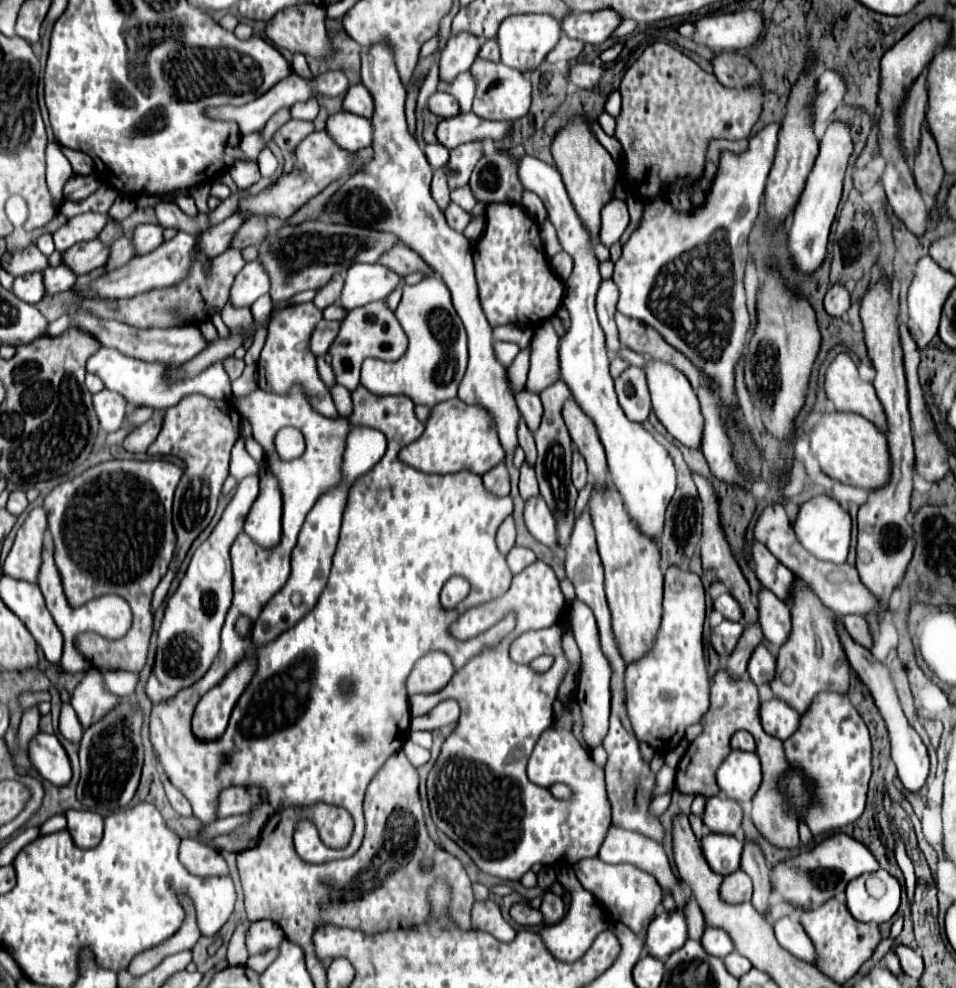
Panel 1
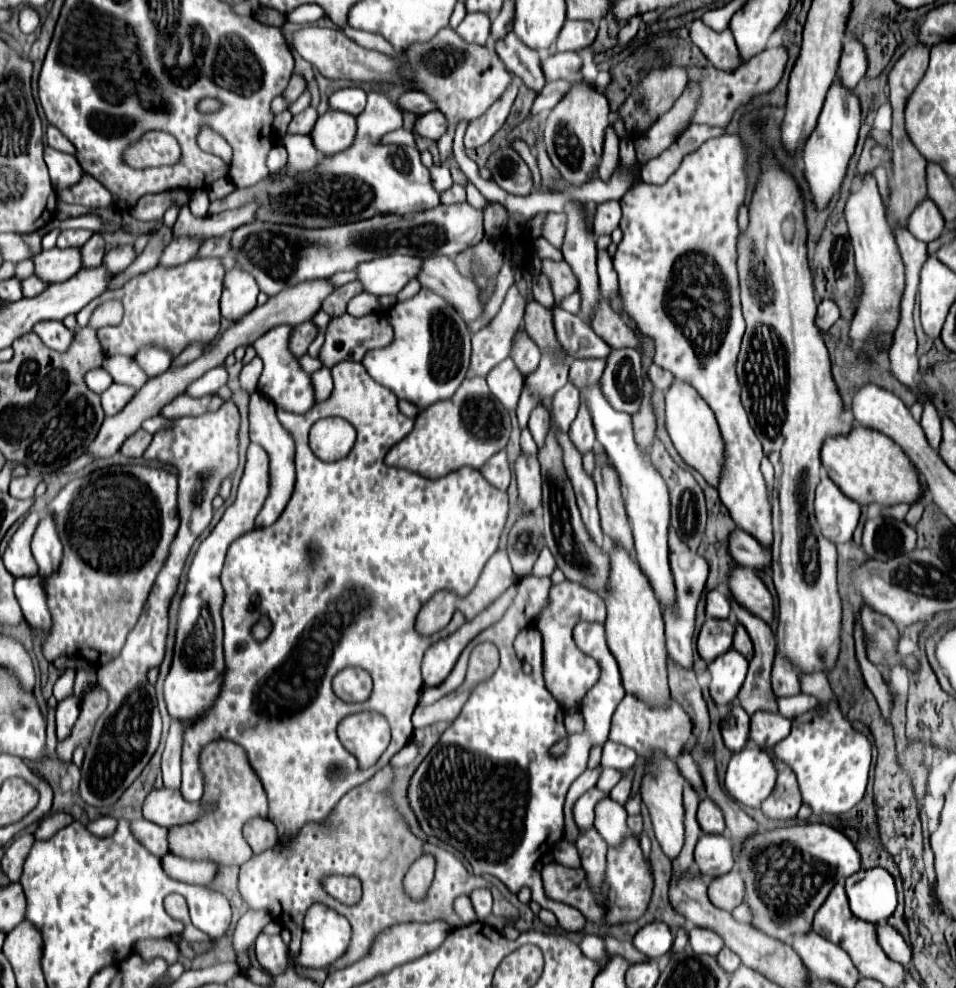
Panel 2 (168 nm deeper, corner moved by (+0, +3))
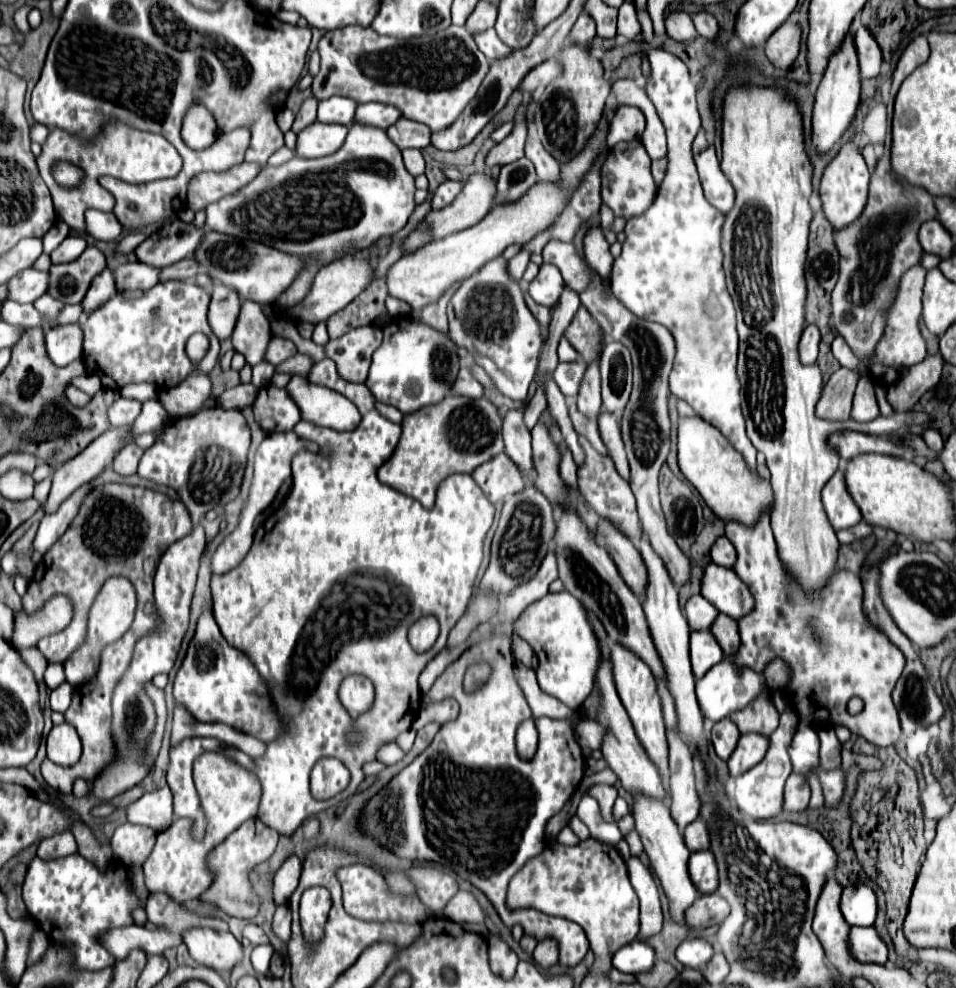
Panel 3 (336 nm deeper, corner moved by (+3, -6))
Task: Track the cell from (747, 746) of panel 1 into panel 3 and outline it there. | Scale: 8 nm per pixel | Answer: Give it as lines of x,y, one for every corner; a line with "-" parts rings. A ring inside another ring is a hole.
727,717
727,719
721,719
713,725
713,733
711,733
711,741
713,741
713,747
715,747
715,753
727,761
731,757
731,753
735,751
737,747
737,741
739,741
741,733
737,729
737,725

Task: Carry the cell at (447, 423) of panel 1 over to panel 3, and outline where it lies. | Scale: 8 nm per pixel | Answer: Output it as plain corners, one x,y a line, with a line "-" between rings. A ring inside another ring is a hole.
459,395
445,397
439,405
419,409
419,413
405,415
403,435
399,447
379,469
379,481
419,499
425,509
435,505
435,493
443,479
453,473
473,473
479,465
505,451
503,445
503,419
497,407
481,399

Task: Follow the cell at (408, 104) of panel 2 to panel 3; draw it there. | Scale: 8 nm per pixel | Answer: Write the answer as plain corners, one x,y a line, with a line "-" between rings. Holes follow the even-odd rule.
363,103
359,105
359,117
355,121
363,121
367,125
379,125
381,129
389,129
401,119
401,111
393,105
385,103

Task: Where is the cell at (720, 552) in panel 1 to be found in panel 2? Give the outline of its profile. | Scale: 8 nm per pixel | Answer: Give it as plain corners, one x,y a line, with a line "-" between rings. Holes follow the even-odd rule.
730,602
732,604
732,616
746,628
746,632
750,634
752,638
752,644
754,644
754,658
750,660
750,670
748,670
748,676
746,676
746,682
738,694
738,700
740,700
740,706
748,712
748,714
754,714
758,710
768,710
768,712
778,712
778,706
776,706
776,696
770,688
770,672
772,672
772,664
774,664
774,656
776,656
776,640
774,640
774,634
770,630
770,626
756,618
756,616
750,616
750,612
746,612
740,604
736,602

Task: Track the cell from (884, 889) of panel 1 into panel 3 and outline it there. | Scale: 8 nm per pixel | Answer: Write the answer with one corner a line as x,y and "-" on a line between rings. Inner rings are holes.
847,885
843,887
839,907
849,925
873,925
877,917
877,895
869,885

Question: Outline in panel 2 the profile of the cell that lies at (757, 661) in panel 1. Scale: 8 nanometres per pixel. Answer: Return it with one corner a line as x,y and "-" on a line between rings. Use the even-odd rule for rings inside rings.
736,624
736,632
734,632
734,644
732,644
734,650
738,650
740,654
744,654
748,660
752,658
754,654
754,648
752,648
752,640
748,636
748,632
742,628
742,624

